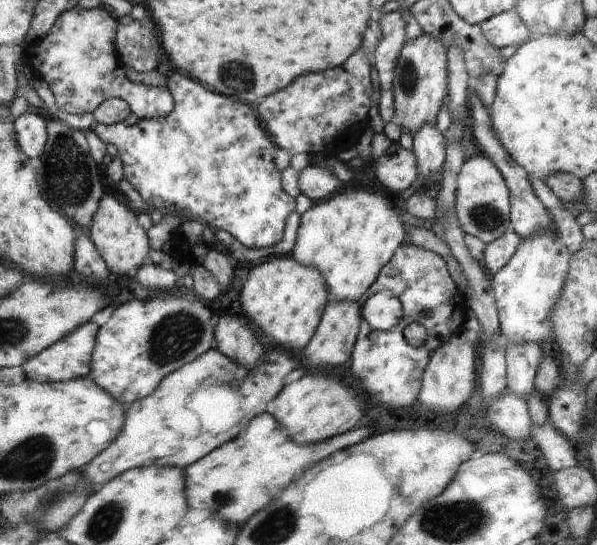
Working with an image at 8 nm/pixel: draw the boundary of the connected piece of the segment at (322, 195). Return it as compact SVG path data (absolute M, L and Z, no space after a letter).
M310 164L299 172L300 193L309 197L313 203L334 196L341 189L338 177L332 175L332 171L328 167Z

